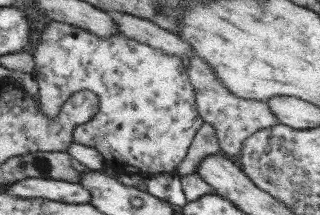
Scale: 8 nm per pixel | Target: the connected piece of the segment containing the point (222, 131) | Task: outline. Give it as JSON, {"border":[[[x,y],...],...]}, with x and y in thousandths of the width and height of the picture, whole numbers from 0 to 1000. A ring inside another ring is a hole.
{"border":[[[594,260],[578,335],[588,349],[588,377],[600,391],[619,530],[631,567],[656,577],[669,600],[691,716],[750,716],[750,688],[775,633],[869,577],[863,535],[850,535],[831,470],[753,460],[731,447],[694,386],[681,381],[663,312],[625,265]]]}

